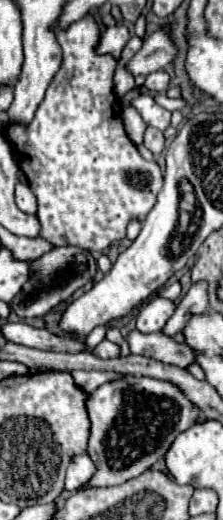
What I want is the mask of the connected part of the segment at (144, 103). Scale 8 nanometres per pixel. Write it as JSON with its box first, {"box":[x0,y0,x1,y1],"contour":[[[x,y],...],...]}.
{"box":[122,95,172,131],"contour":[[[138,95],[132,101],[122,101],[122,105],[132,105],[140,113],[144,123],[150,125],[150,127],[156,127],[156,129],[164,131],[170,125],[170,115],[172,113],[162,109],[150,95]]]}

